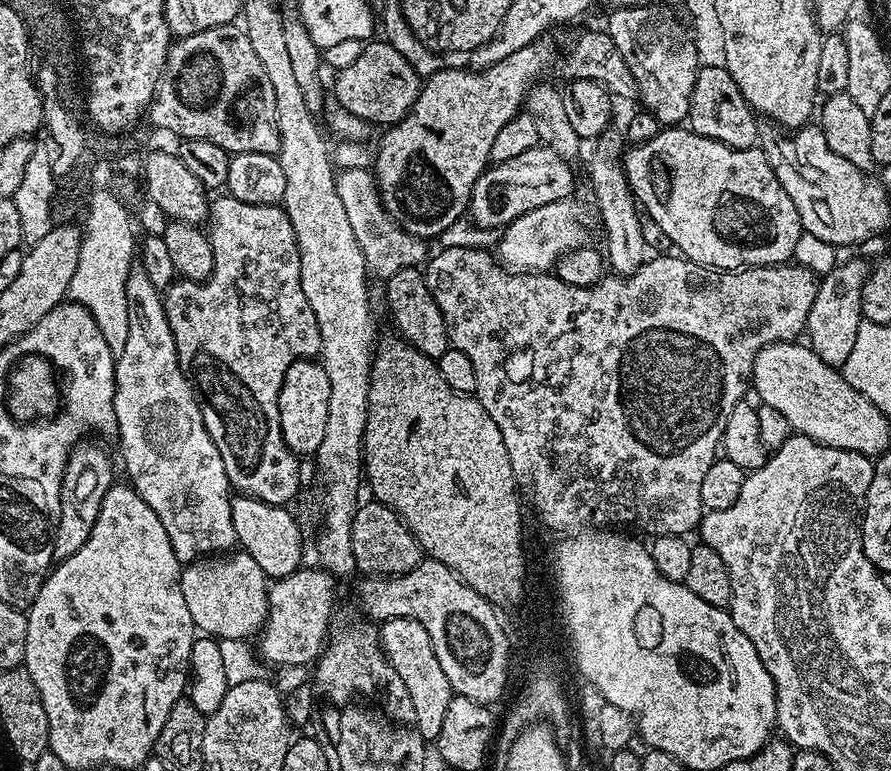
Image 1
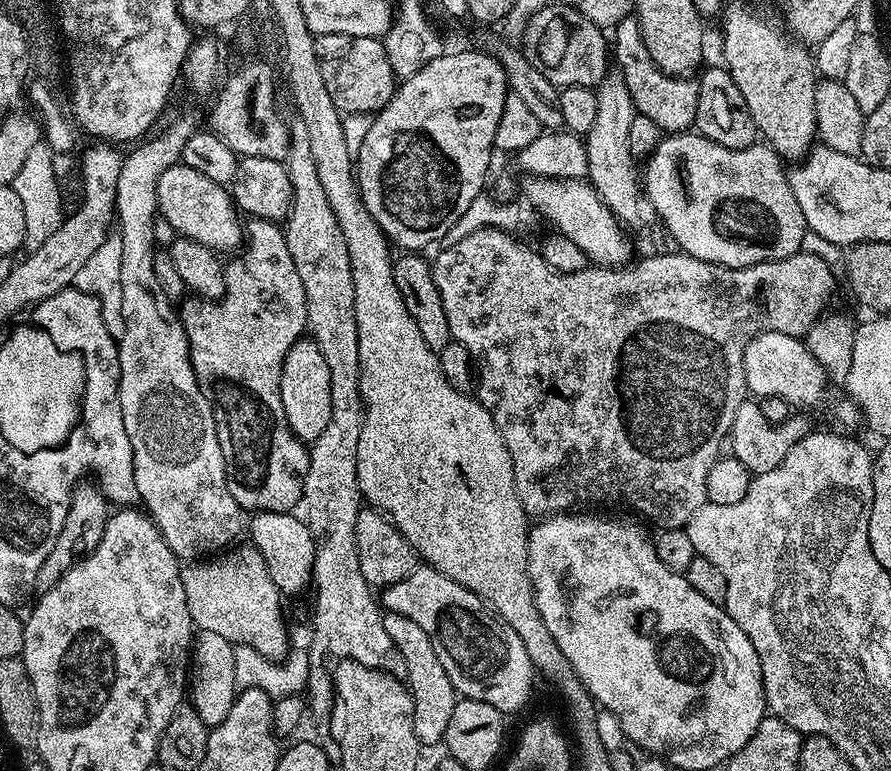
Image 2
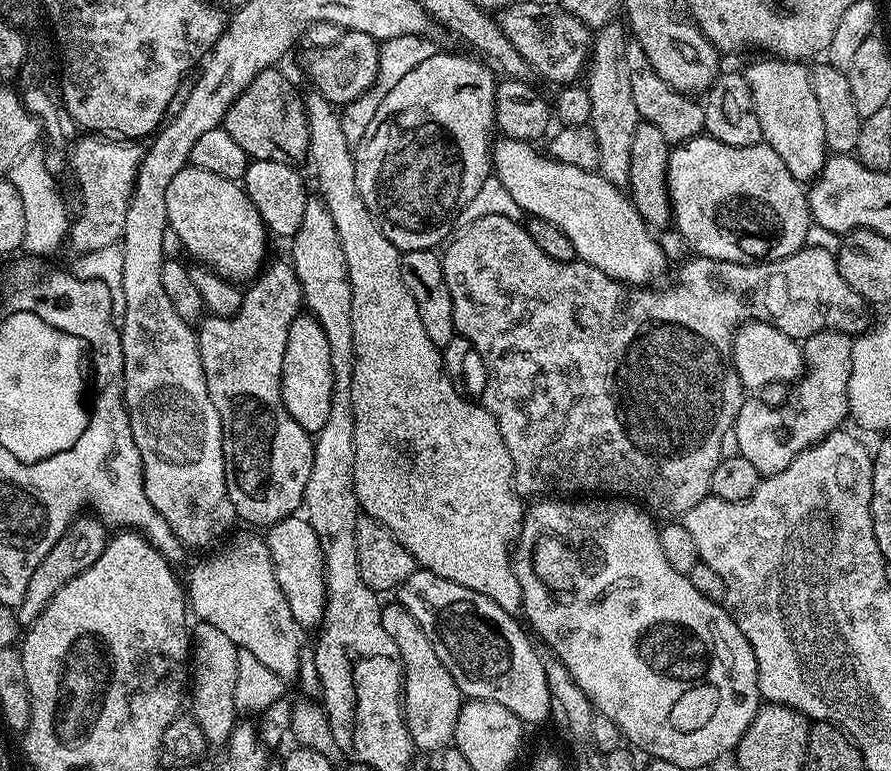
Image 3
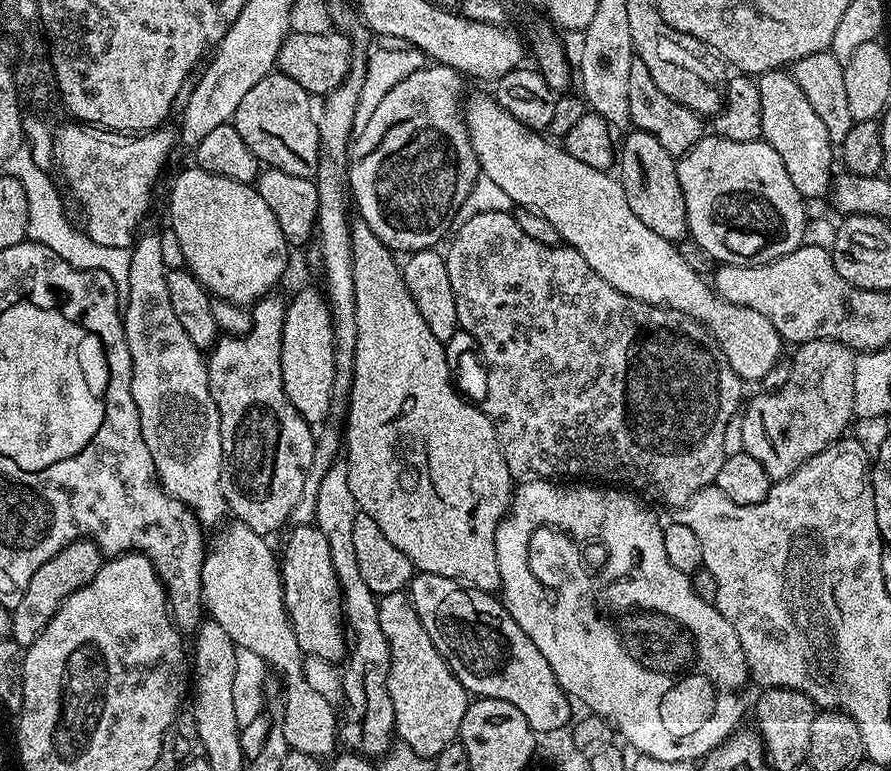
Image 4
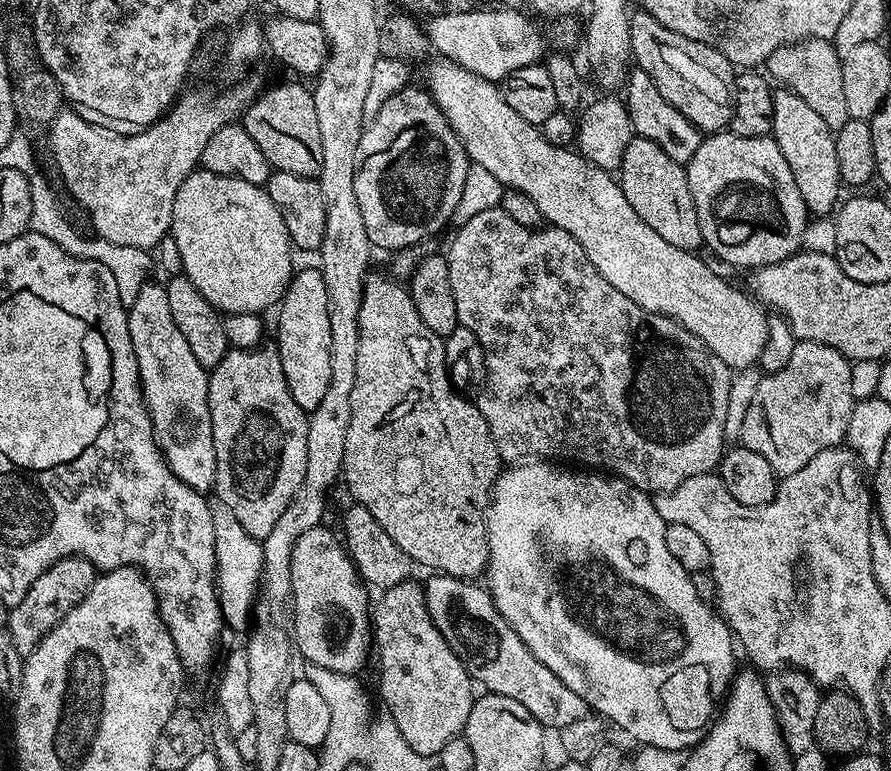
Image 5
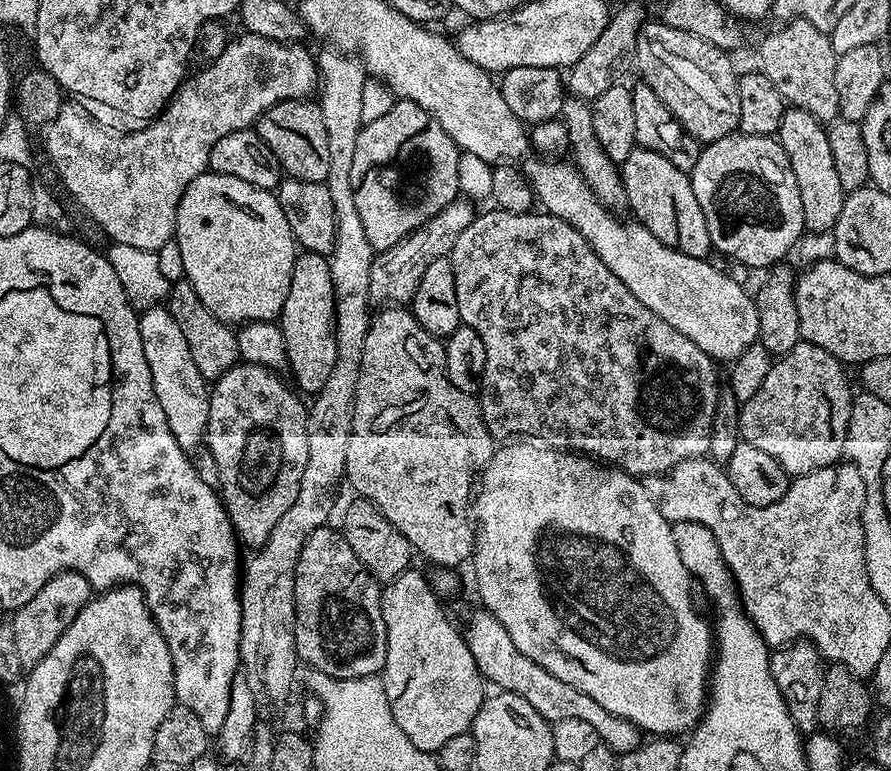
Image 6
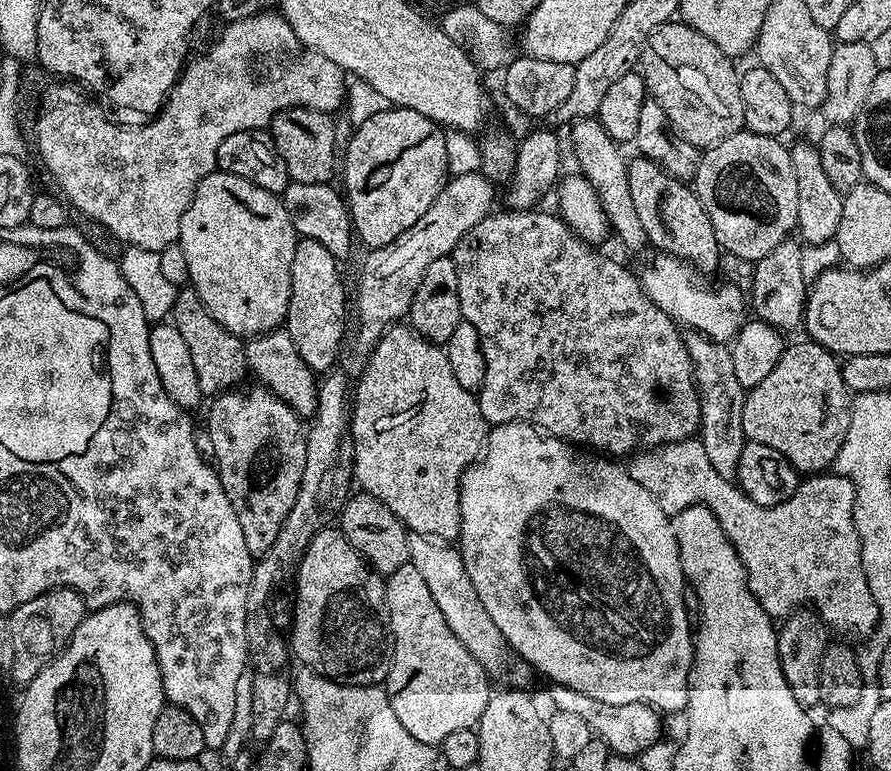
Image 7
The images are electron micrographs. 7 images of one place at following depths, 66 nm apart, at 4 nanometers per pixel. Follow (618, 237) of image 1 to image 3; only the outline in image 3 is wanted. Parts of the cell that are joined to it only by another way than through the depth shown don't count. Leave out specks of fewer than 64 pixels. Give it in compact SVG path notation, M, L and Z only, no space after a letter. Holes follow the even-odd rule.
M621 23L607 24L595 33L586 74L586 87L591 104L589 125L598 142L598 171L612 185L624 188L629 180L631 139L634 138L634 130L642 121L634 98L631 97L630 70L627 69L626 61L626 46L630 43L628 32L619 24Z

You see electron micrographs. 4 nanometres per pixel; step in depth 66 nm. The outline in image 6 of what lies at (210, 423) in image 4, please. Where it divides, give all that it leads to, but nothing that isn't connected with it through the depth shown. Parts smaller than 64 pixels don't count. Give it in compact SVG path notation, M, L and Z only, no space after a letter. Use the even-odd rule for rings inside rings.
M157 306L145 308L139 313L140 333L142 334L142 351L146 354L146 366L150 366L150 378L154 384L154 394L162 406L162 414L166 414L166 422L170 426L170 434L186 450L193 450L205 443L208 431L208 394L209 381L198 374L198 366L194 366L194 357L190 354L190 345L174 322L167 307Z

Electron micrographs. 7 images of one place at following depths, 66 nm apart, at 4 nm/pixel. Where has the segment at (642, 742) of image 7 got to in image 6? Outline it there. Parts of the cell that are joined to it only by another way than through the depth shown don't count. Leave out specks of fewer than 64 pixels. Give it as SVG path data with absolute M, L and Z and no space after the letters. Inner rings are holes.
M487 610L479 611L469 614L468 625L463 626L462 635L470 654L474 656L480 675L489 685L497 684L497 689L526 698L526 702L530 702L530 706L534 706L534 710L538 710L538 714L542 714L542 718L549 722L562 718L578 718L587 722L594 726L600 742L610 746L617 754L635 753L642 743L642 733L636 725L618 714L610 714L610 710L598 706L590 694L582 694L582 690L574 690L574 686L562 682L562 678L554 678L554 674L542 670L538 662L526 658L526 654L522 654L522 650L510 642L510 634L506 634L506 626L502 626L498 618L494 618Z

